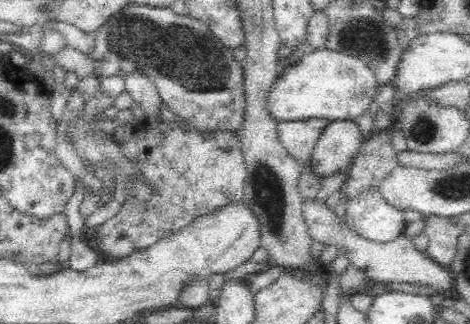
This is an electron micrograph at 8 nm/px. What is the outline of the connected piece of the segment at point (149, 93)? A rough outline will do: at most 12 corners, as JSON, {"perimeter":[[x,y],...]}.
{"perimeter":[[138,71],[121,76],[143,116],[162,106],[156,85]]}

